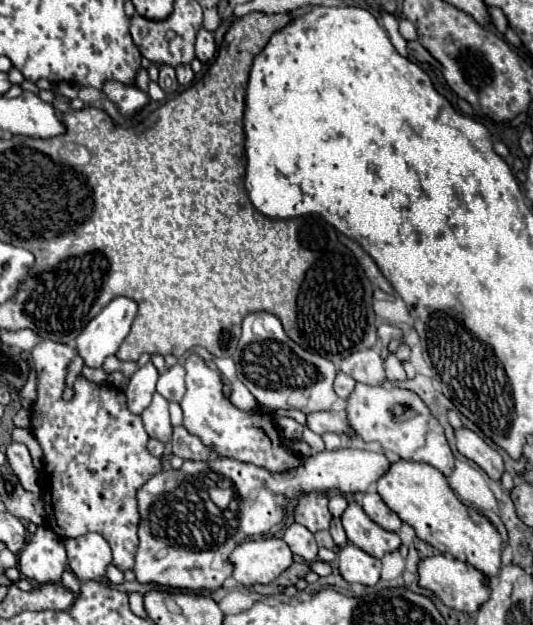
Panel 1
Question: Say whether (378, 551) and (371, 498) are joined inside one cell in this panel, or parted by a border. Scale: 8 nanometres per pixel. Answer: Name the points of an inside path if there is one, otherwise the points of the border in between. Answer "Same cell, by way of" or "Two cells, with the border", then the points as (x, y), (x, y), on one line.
Two cells, with the border (359, 499), (365, 513), (377, 525), (387, 529), (387, 531), (397, 532)

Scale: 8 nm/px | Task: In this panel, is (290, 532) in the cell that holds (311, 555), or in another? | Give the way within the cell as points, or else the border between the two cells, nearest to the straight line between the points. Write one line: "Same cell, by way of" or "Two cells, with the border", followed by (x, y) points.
Same cell, by way of (301, 544)

